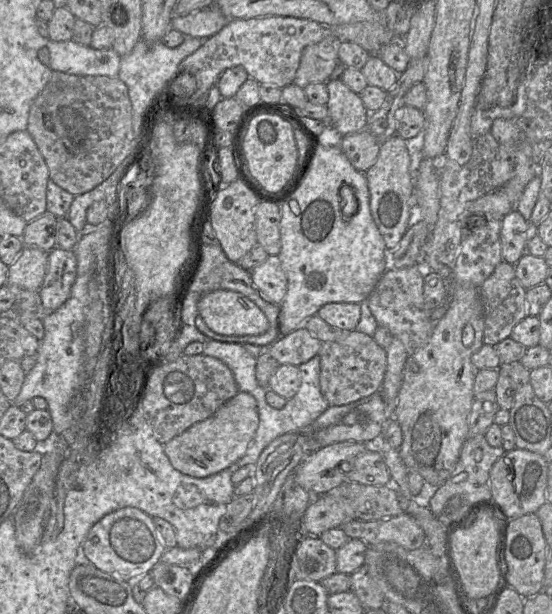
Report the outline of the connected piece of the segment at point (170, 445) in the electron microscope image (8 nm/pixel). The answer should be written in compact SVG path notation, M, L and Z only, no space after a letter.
M239 391L212 416L200 421L163 445L171 465L182 474L205 478L233 466L241 459L259 425L256 399Z

